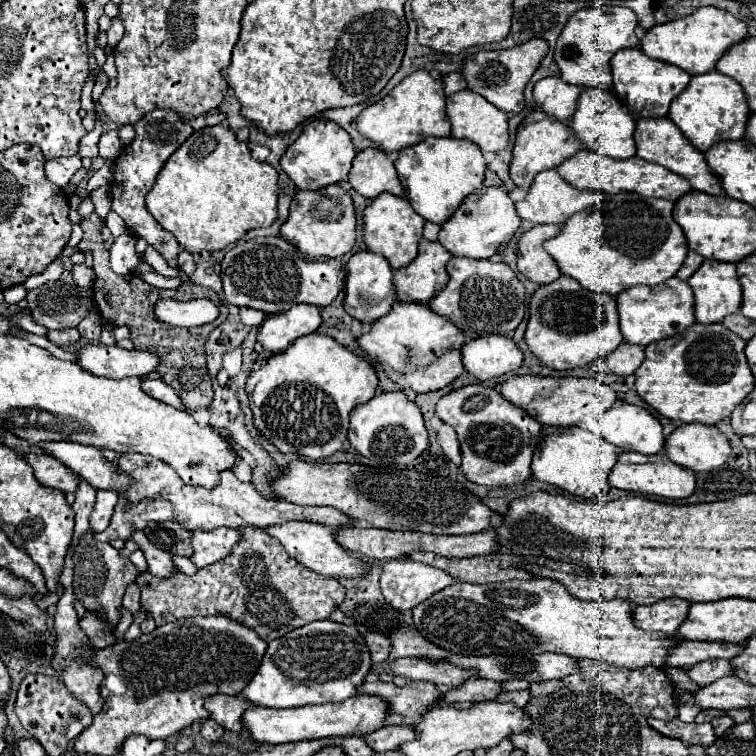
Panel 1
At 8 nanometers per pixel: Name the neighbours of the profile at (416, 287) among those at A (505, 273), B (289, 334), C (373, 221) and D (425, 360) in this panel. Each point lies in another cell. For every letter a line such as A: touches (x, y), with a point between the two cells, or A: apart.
A: touches (447, 280)
B: apart
C: touches (413, 259)
D: touches (412, 301)

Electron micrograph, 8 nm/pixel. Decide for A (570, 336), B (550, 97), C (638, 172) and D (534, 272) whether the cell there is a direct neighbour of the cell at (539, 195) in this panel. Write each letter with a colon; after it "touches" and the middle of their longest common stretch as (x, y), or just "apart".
A: apart
B: apart
C: touches (575, 186)
D: touches (548, 223)

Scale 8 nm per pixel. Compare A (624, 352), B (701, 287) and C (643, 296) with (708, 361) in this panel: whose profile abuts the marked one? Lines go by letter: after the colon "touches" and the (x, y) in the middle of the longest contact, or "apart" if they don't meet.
A: touches (642, 362)
B: touches (709, 323)
C: touches (671, 336)

